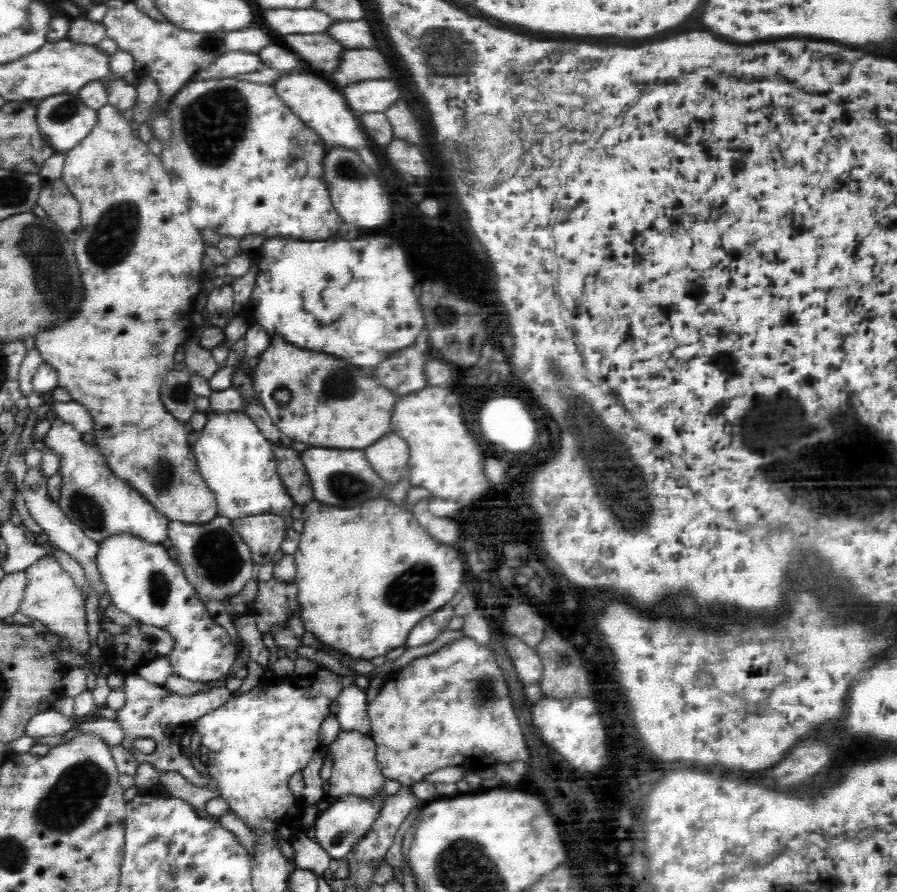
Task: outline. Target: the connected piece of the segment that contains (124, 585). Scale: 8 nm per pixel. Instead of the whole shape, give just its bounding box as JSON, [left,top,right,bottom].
[97,536,237,683]

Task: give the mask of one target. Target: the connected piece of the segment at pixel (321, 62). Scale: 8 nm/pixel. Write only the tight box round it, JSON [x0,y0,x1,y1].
[282,34,342,74]

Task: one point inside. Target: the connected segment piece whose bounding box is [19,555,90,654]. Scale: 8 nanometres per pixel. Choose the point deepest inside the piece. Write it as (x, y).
(51, 599)

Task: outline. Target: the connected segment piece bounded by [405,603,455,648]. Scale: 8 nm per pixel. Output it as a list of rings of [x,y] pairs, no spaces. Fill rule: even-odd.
[[[444,604],[442,609],[422,618],[418,624],[408,633],[405,646],[414,648],[414,646],[422,646],[428,642],[434,642],[444,630],[448,629],[448,624],[454,615],[452,605]]]

